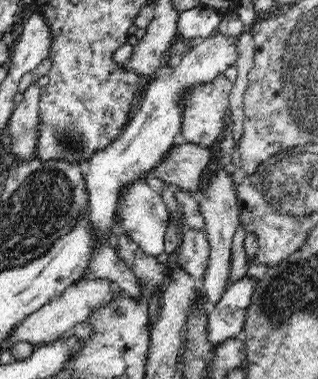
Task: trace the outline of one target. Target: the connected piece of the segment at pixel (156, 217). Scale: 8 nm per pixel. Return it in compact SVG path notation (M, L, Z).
M135 179L120 190L120 197L116 206L116 218L119 234L121 232L127 233L127 237L137 244L143 253L157 257L164 252L170 213L162 196L155 192L145 179Z

